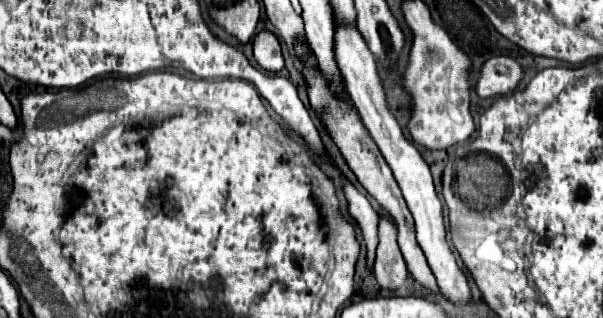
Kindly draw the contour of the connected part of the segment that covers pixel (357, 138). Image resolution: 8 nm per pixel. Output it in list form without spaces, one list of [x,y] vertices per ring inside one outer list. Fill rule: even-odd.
[[[314,67],[314,69],[308,69],[304,71],[306,79],[308,79],[308,97],[310,97],[310,105],[314,109],[322,109],[324,115],[324,123],[326,127],[330,129],[330,137],[334,139],[334,143],[338,145],[342,157],[346,159],[348,167],[354,171],[354,175],[358,177],[360,185],[382,205],[382,209],[394,219],[396,223],[396,229],[398,229],[398,245],[400,245],[400,251],[404,255],[404,261],[406,261],[406,267],[408,267],[408,273],[412,275],[412,279],[422,285],[424,289],[428,289],[430,293],[438,293],[438,285],[436,285],[436,279],[426,263],[426,257],[420,249],[420,245],[416,243],[416,235],[414,235],[414,223],[412,223],[412,215],[404,203],[404,197],[400,195],[400,187],[388,167],[388,163],[384,161],[384,157],[380,155],[376,143],[372,143],[372,137],[368,135],[368,131],[364,131],[364,125],[360,123],[360,117],[354,113],[354,107],[348,103],[340,103],[340,99],[332,99],[332,91],[328,91],[328,83],[324,83],[324,75],[320,75],[320,69]]]

